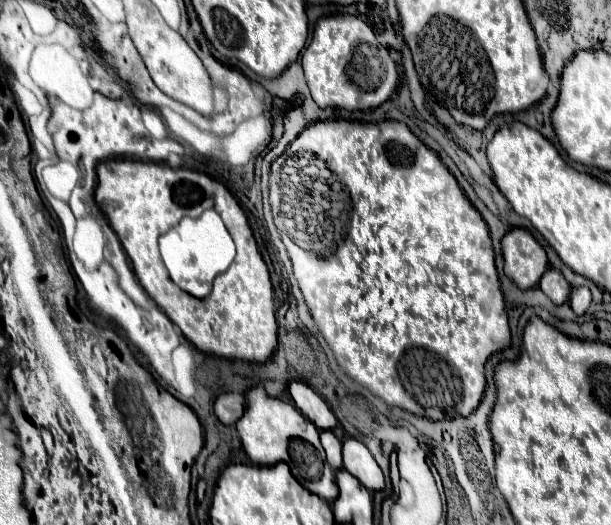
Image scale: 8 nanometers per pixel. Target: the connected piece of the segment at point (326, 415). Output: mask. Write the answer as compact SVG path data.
M292 381L288 385L288 391L290 391L292 399L294 399L296 409L304 417L308 417L318 429L332 431L338 425L338 419L332 413L332 409L326 405L326 401L312 387L308 387L302 381Z

